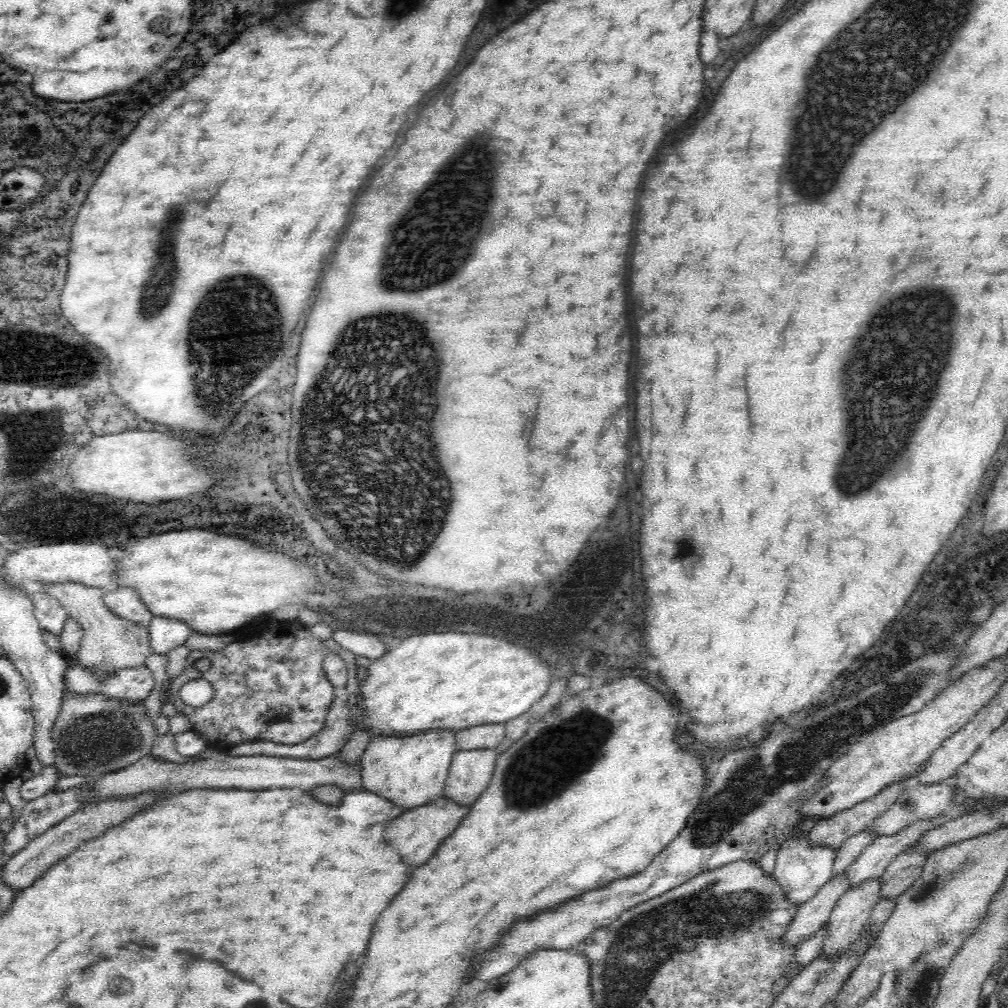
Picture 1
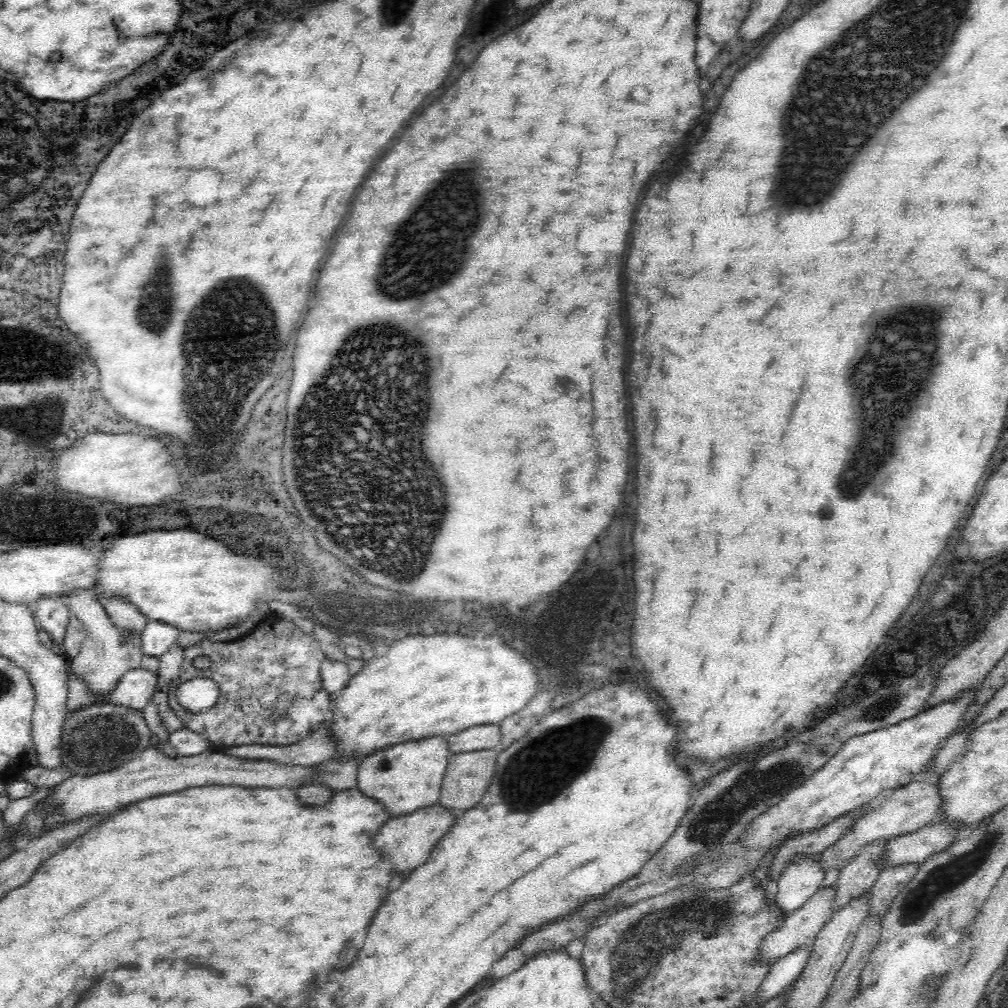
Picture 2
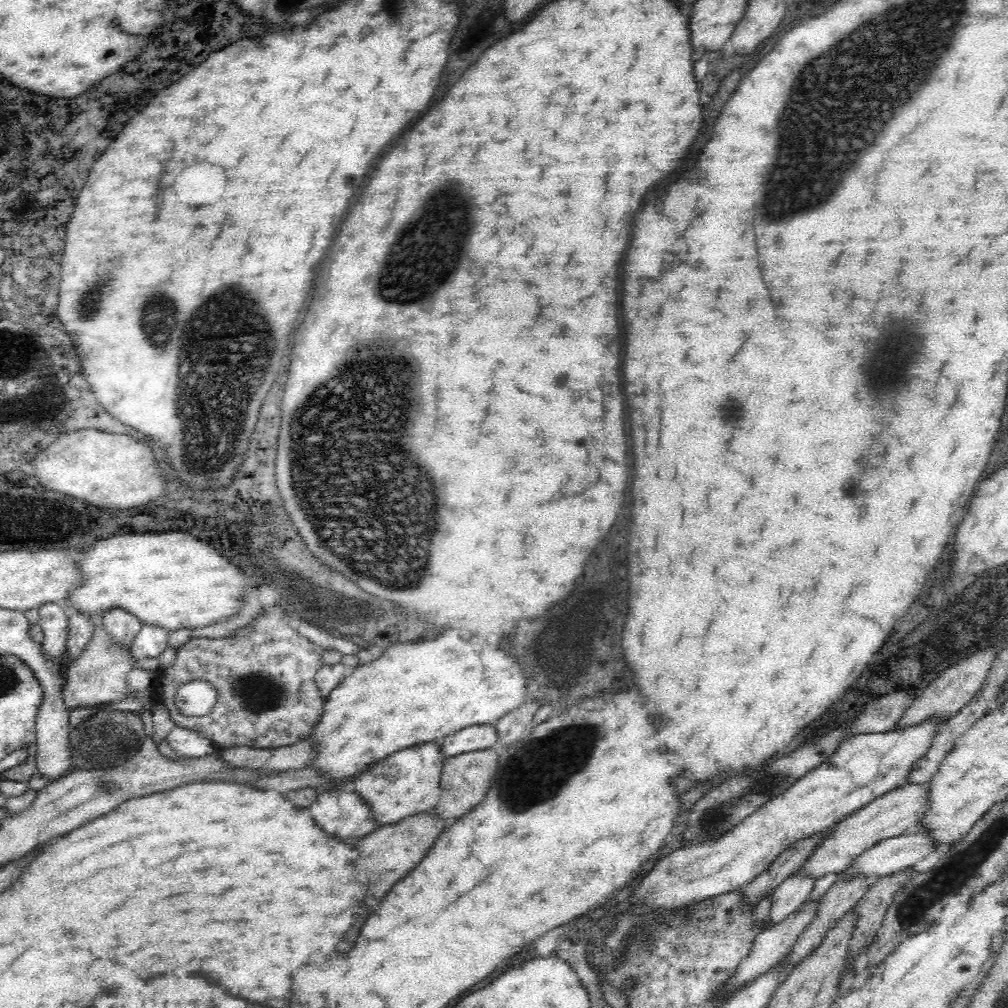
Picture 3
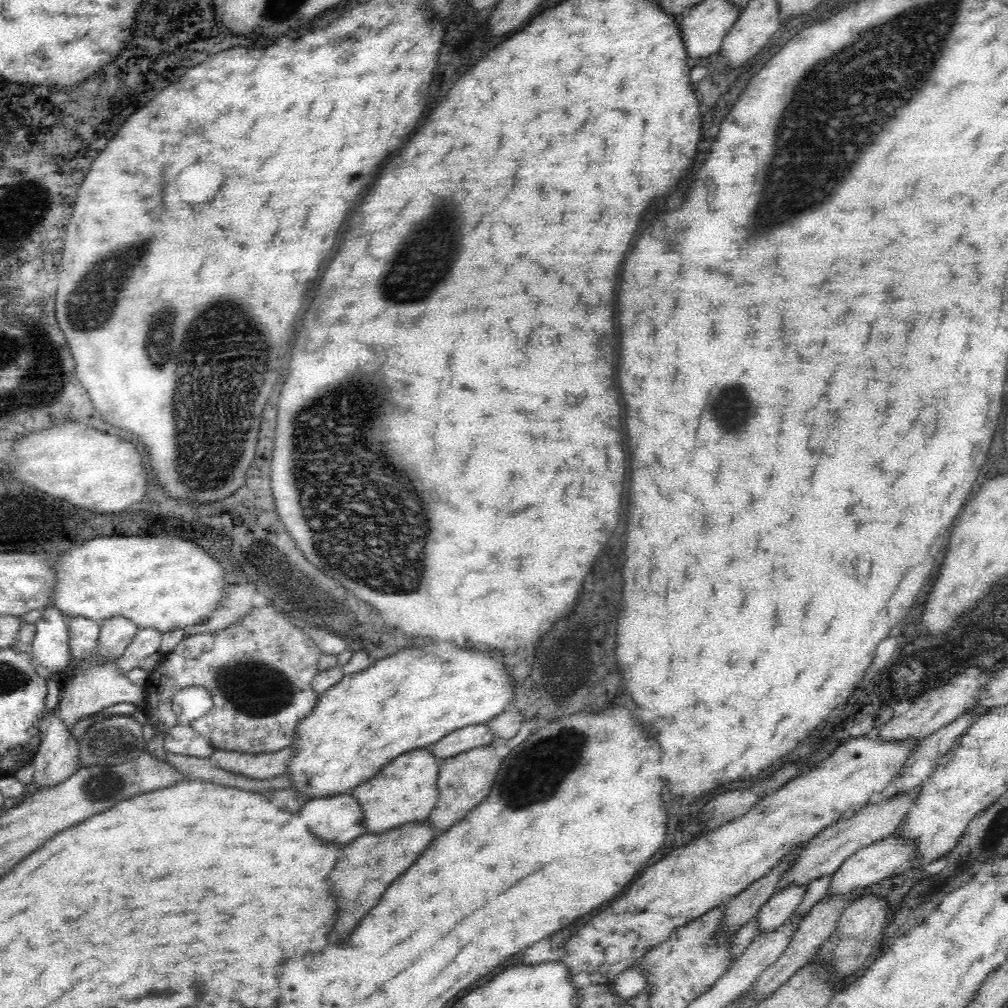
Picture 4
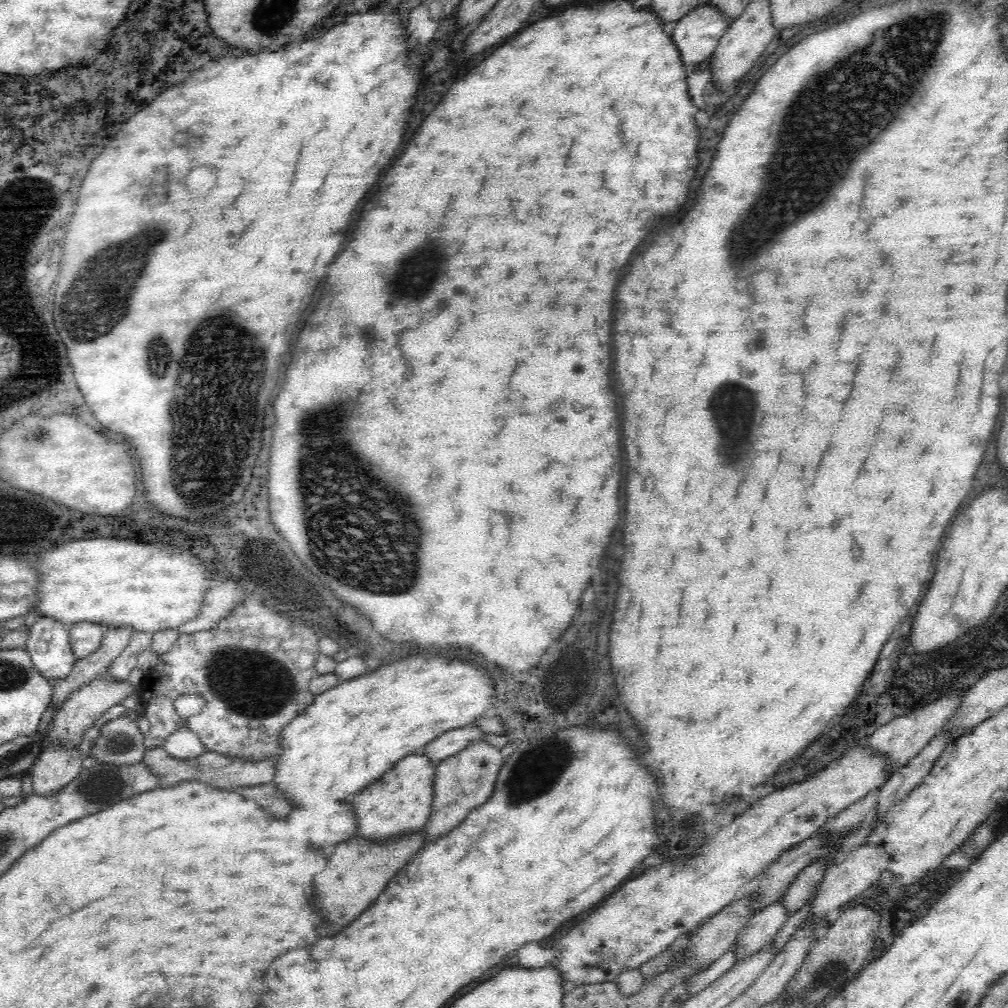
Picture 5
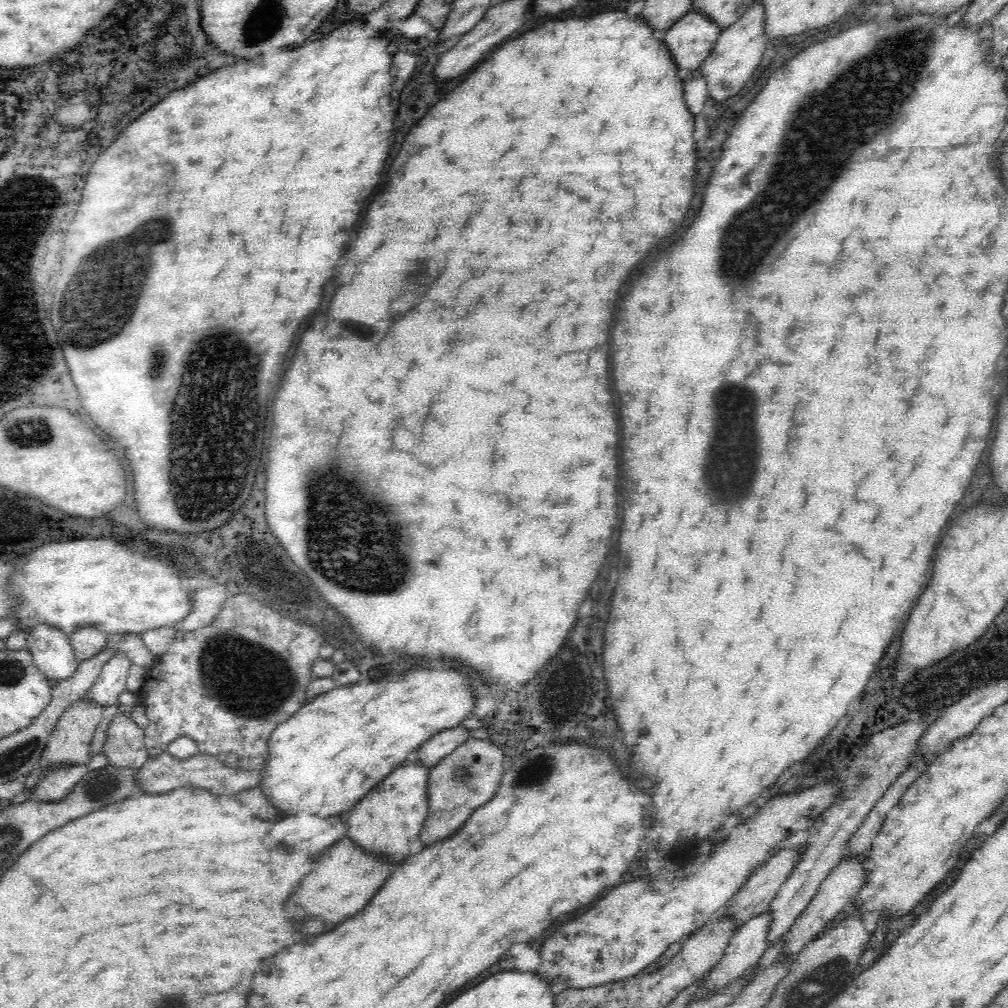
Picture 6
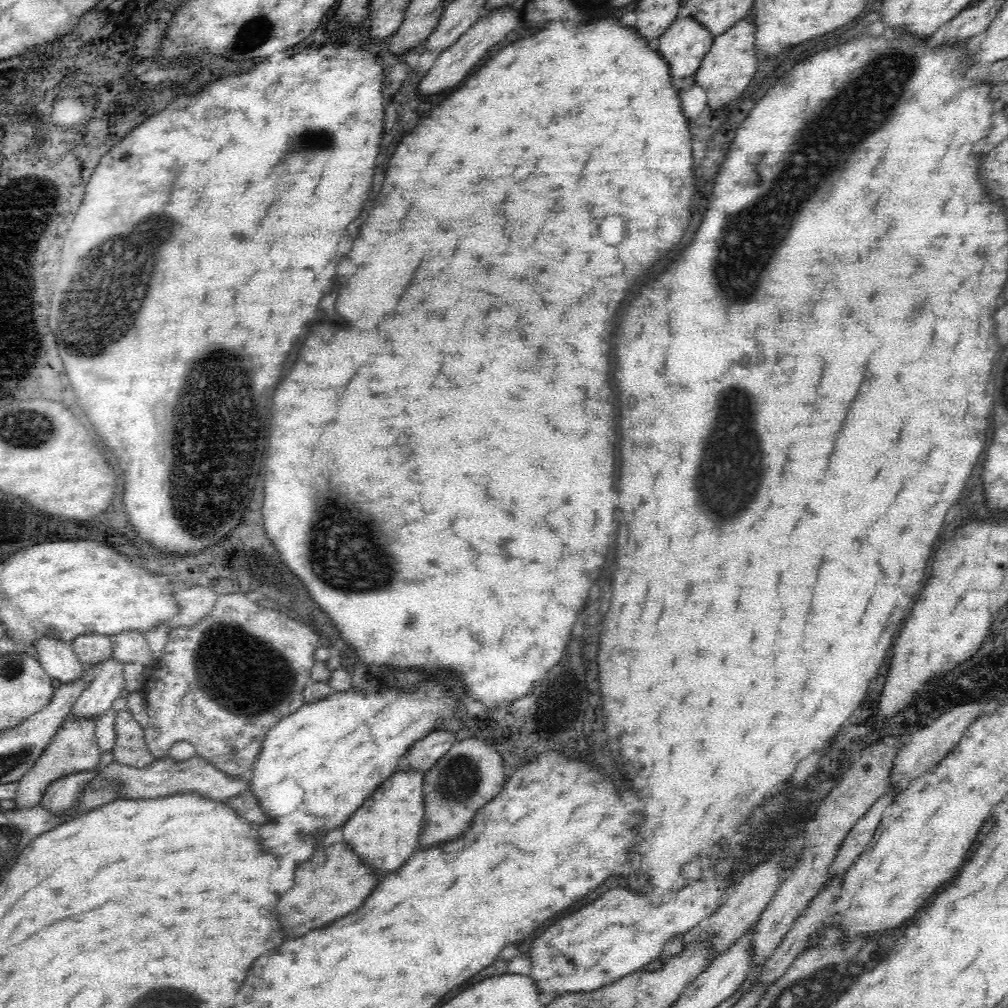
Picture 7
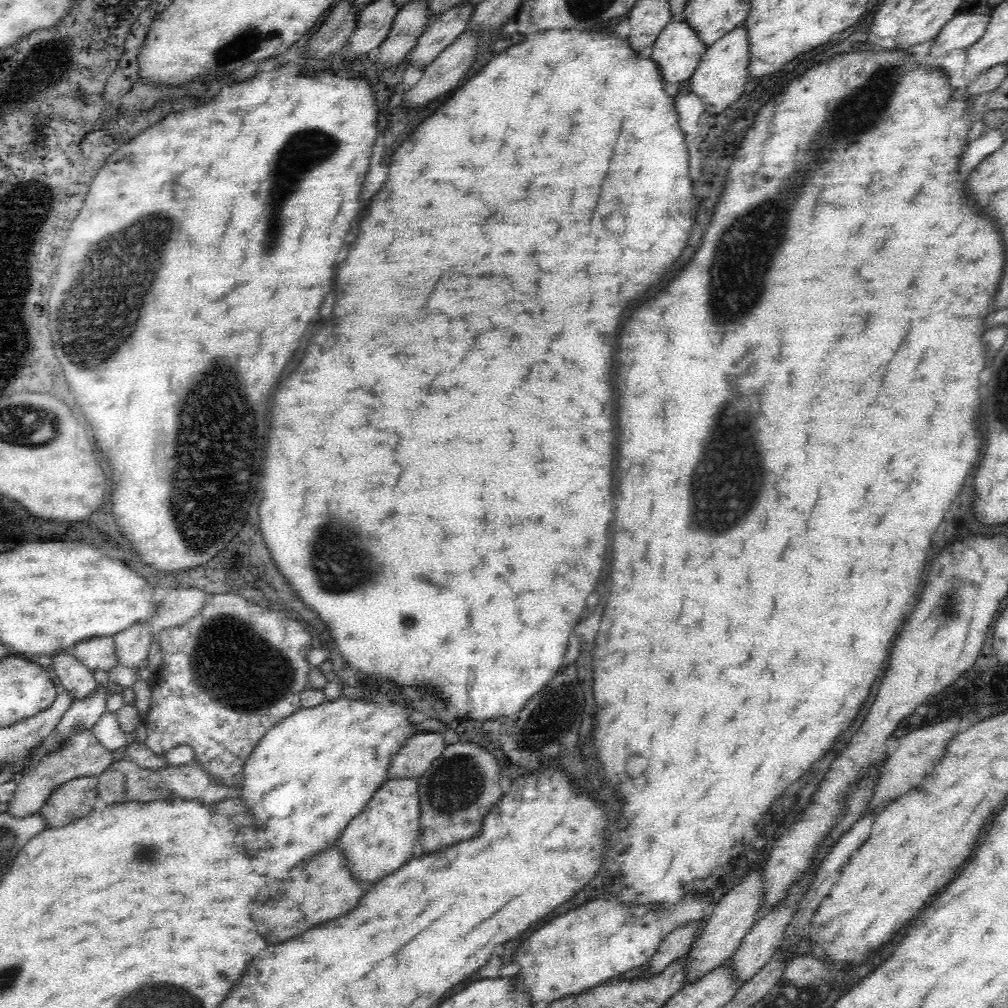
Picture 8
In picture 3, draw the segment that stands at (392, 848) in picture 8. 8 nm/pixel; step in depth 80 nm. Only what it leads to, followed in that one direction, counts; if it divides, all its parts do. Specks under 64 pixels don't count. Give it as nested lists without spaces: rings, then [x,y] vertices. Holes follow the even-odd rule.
[[[440,742],[408,746],[366,766],[355,780],[355,792],[369,806],[378,827],[400,822],[412,814],[433,809],[441,796],[441,770],[445,757]]]

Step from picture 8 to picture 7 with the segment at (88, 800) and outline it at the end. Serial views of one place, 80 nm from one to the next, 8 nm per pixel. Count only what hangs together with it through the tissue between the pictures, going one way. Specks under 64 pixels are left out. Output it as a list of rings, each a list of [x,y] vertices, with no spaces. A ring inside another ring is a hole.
[[[80,770],[80,772],[66,774],[66,776],[50,782],[44,788],[40,806],[51,810],[57,816],[64,816],[66,812],[70,812],[70,806],[74,804],[76,797],[79,796],[80,786],[83,786],[84,782],[89,780],[92,780],[92,772]]]

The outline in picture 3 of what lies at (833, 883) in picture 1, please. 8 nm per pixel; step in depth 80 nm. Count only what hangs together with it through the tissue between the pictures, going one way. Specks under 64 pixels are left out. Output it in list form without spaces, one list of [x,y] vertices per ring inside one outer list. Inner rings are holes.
[[[822,896],[812,900],[808,899],[804,904],[802,904],[802,906],[800,906],[800,908],[798,908],[798,910],[796,910],[796,912],[792,912],[788,918],[785,918],[778,924],[773,924],[764,929],[761,933],[758,933],[754,939],[748,956],[745,956],[739,962],[734,976],[732,976],[732,978],[726,983],[726,991],[734,991],[737,987],[744,985],[744,982],[751,983],[756,977],[764,974],[764,972],[768,972],[772,966],[781,962],[791,951],[794,944],[796,944],[799,936],[813,923],[813,920],[817,915],[821,898]]]

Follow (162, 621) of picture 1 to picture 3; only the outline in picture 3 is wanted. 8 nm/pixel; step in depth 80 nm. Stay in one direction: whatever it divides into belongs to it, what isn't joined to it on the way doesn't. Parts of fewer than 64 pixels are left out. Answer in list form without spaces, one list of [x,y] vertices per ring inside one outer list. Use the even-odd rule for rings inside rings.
[[[156,624],[142,625],[140,632],[131,644],[132,657],[135,660],[157,658],[169,647],[169,631]]]

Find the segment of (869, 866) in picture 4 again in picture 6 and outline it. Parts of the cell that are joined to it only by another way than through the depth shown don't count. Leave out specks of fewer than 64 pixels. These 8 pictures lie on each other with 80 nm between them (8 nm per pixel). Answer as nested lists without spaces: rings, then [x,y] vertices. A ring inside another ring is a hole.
[[[868,850],[860,852],[856,856],[845,856],[824,878],[822,884],[808,906],[802,911],[802,914],[792,923],[791,929],[787,934],[785,945],[781,950],[781,956],[790,956],[790,954],[799,953],[805,945],[812,941],[826,929],[831,923],[840,917],[840,913],[847,908],[848,899],[852,894],[865,885],[865,860],[869,857]]]

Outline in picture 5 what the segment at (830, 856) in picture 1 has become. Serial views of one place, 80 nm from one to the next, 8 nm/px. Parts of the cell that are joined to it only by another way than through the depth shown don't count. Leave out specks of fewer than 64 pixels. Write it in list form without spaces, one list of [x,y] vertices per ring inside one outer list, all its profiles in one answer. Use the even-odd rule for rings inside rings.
[[[783,897],[754,913],[737,936],[740,946],[738,960],[744,960],[758,948],[772,943],[786,918],[788,914],[783,905]]]

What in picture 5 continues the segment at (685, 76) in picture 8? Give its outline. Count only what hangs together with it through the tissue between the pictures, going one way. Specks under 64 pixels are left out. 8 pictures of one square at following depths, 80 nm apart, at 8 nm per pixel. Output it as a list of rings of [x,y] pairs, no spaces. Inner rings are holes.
[[[705,1],[685,14],[671,34],[683,64],[698,64],[711,57],[730,25],[729,18]]]

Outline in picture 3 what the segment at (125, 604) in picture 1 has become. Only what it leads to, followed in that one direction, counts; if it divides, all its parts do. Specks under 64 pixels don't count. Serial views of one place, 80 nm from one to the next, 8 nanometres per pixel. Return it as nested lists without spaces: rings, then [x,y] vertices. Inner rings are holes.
[[[123,608],[106,610],[101,619],[103,630],[109,634],[109,638],[113,638],[115,644],[126,648],[131,646],[142,625],[144,625],[136,616],[125,612]]]

